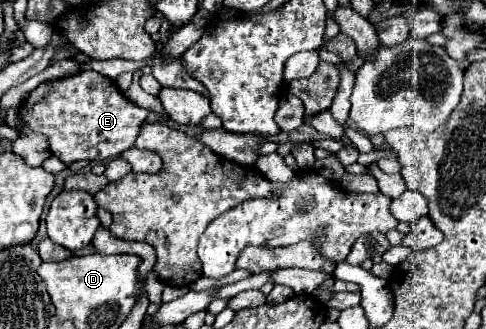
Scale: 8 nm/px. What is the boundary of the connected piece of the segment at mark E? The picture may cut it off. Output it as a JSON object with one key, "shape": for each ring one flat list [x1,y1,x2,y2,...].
{"shape":[[81,71,75,77,65,77,57,81,45,81,37,89,31,91,29,99,21,105,21,113,27,121,25,131,39,131,49,139,49,149,57,155,63,163,73,161,109,161,119,157,123,151,133,147,135,137,139,135,141,123,145,123,149,111,137,107,135,103,127,101,119,91,117,83,97,71]]}

